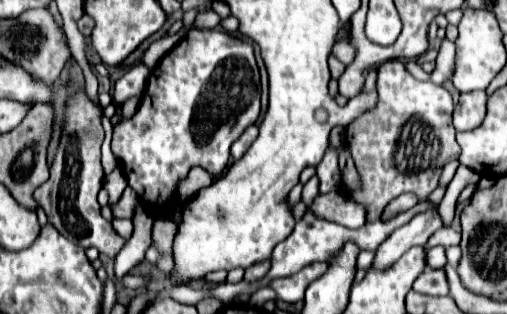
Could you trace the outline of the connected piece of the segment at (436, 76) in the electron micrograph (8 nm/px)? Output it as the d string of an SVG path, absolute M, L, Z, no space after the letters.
M444 40L438 52L438 58L436 58L436 70L430 74L434 84L444 84L446 80L452 78L454 56L456 56L456 46L450 40Z

